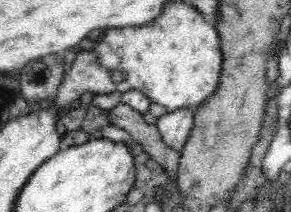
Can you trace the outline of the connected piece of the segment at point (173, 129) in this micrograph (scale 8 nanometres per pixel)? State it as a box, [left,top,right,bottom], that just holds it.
[155,107,195,153]

